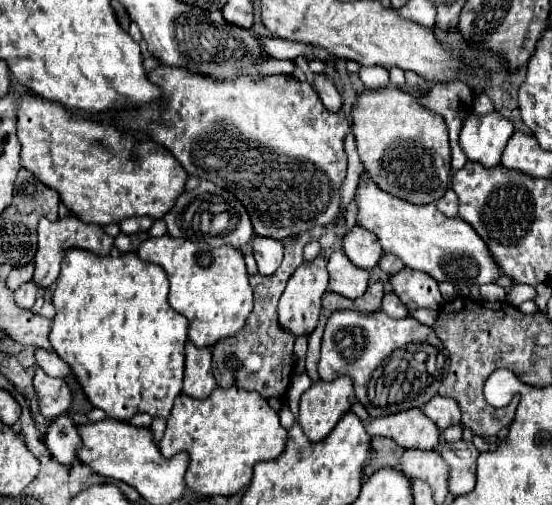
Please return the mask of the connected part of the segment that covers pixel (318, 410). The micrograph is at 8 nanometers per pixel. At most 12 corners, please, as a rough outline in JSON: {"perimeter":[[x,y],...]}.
{"perimeter":[[349,377],[313,383],[299,425],[323,441],[355,401]]}

